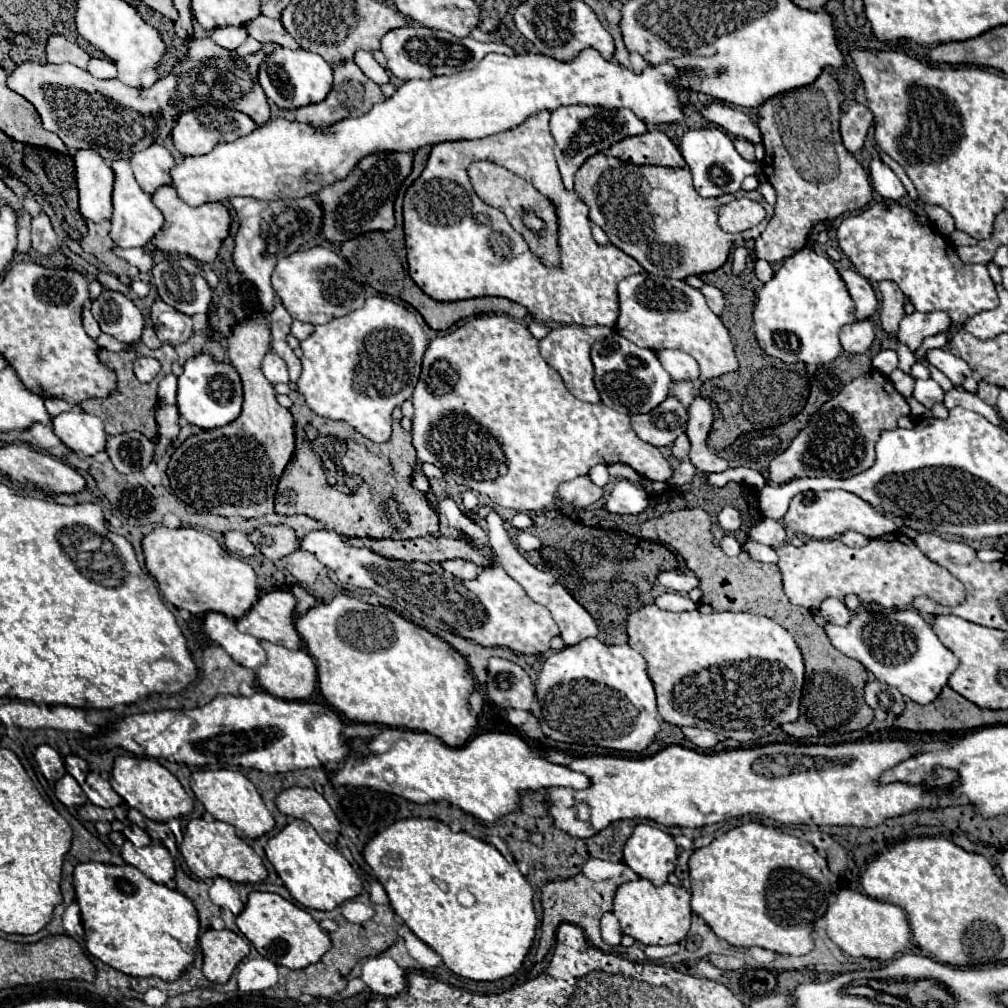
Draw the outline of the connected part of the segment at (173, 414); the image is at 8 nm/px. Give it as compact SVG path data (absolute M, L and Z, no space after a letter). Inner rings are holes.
M161 402L157 406L157 424L159 424L159 442L157 442L157 454L159 454L171 444L171 438L175 438L181 430L179 410L175 406Z

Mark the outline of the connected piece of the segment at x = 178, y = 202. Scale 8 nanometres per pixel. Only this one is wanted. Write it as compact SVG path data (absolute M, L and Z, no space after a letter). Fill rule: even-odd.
M171 184L161 186L151 198L165 216L165 226L161 228L161 232L157 236L153 236L151 242L159 250L165 250L165 252L185 254L199 262L213 262L219 252L221 242L229 236L229 228L231 228L229 208L225 208L221 202L207 202L207 204L193 208L179 198L179 194L175 192L175 188L171 188Z

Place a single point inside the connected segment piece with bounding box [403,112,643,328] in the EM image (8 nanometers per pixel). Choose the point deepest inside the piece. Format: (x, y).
(458, 247)

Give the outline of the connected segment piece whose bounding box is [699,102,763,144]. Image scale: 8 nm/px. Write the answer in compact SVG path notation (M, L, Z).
M705 104L699 106L699 112L705 120L709 120L711 124L721 126L723 130L727 130L729 134L733 134L735 138L745 138L753 144L761 144L761 132L759 126L741 110L725 106L725 104Z

